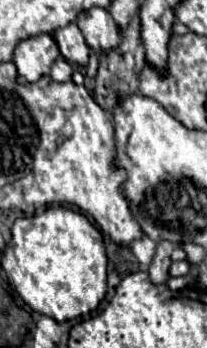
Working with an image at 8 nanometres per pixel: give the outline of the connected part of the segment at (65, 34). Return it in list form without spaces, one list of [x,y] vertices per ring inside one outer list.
[[[69,24],[65,28],[59,28],[53,32],[53,38],[61,50],[61,54],[67,58],[67,62],[85,66],[89,60],[89,46],[83,40],[81,30],[77,24]]]

